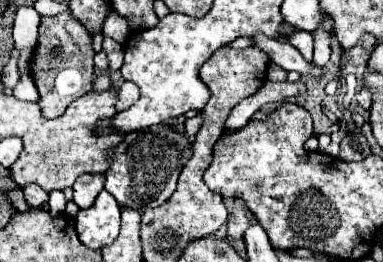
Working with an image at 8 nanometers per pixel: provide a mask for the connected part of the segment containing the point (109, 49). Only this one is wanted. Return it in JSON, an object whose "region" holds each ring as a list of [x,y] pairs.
{"region":[[[103,38],[103,52],[109,58],[109,70],[119,70],[123,64],[123,46],[117,44],[113,38]]]}

